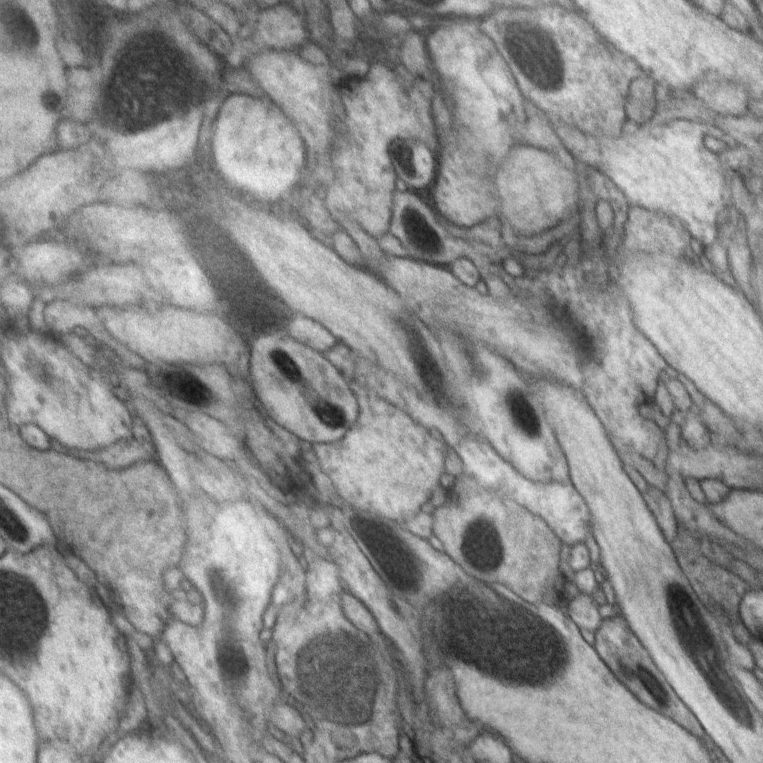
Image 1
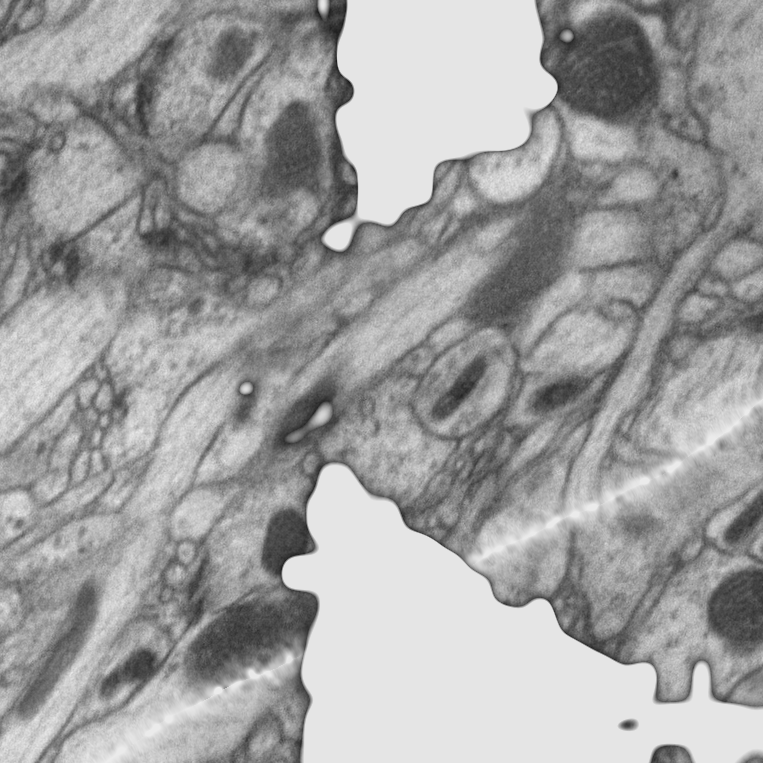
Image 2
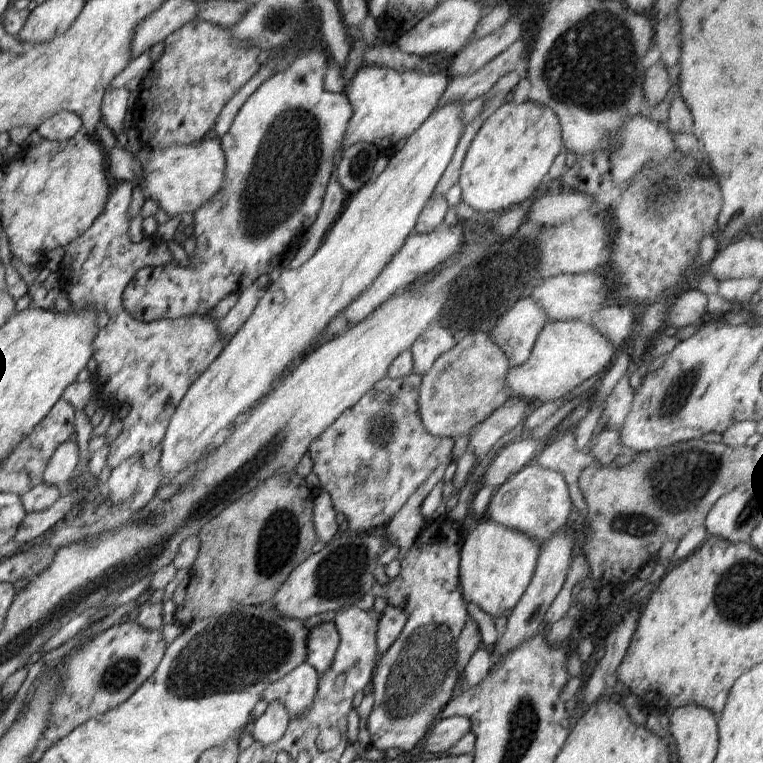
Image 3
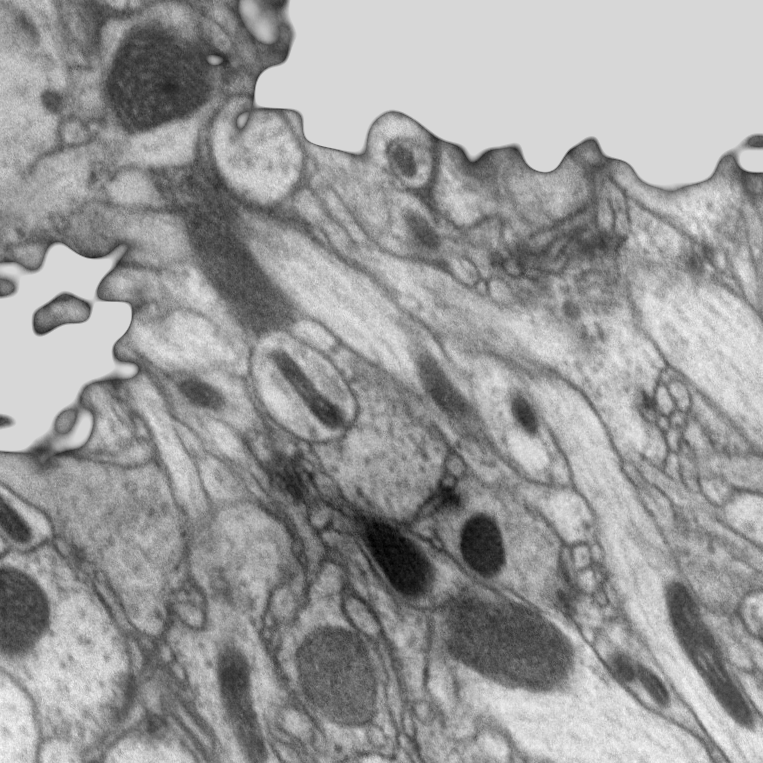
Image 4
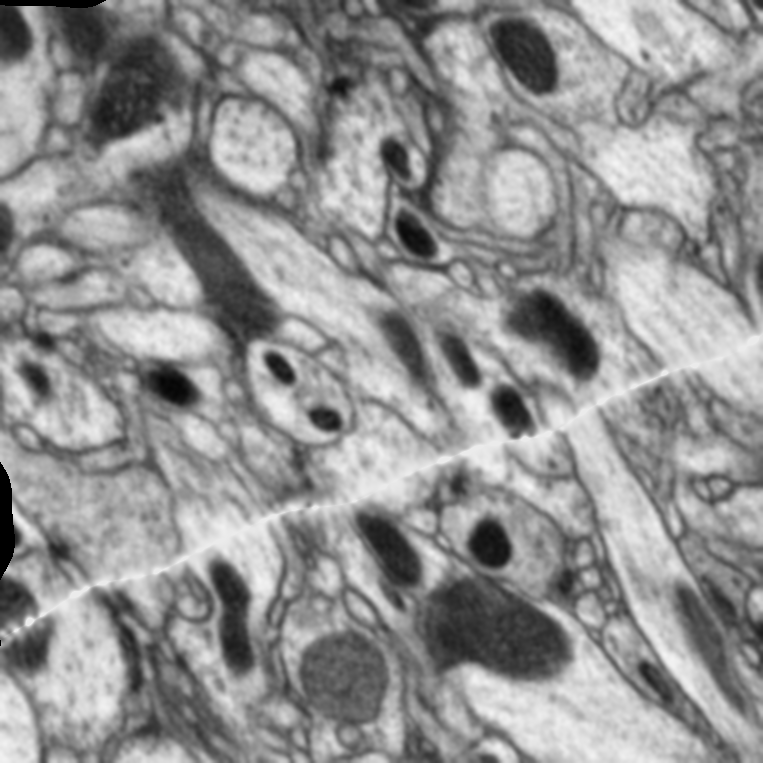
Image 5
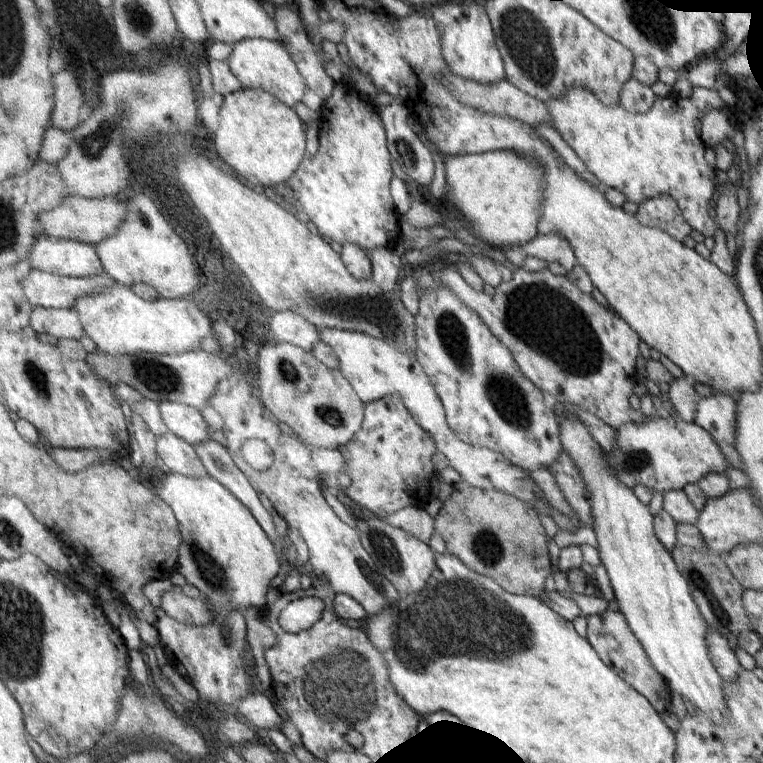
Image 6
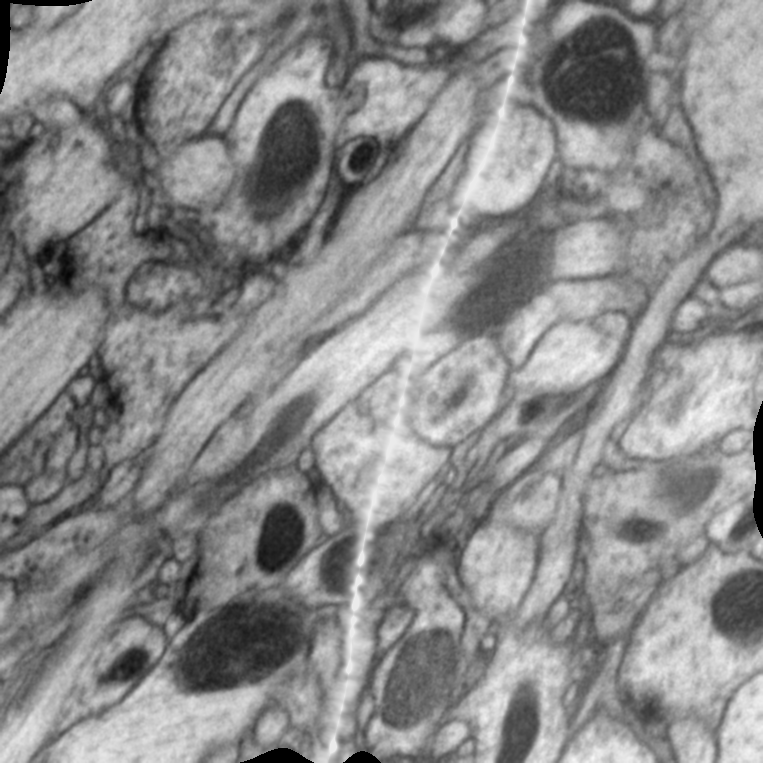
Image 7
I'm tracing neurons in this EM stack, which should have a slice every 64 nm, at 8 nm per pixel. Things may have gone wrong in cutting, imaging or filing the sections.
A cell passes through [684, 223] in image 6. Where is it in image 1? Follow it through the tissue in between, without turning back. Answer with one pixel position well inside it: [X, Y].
[560, 330]

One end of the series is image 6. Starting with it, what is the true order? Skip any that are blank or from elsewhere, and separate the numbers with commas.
6, 5, 1, 4, 2, 7, 3

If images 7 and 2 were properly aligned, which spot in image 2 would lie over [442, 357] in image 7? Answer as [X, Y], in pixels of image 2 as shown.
[449, 348]

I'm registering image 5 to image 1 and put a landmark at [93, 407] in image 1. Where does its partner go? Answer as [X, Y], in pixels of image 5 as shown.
[87, 410]

